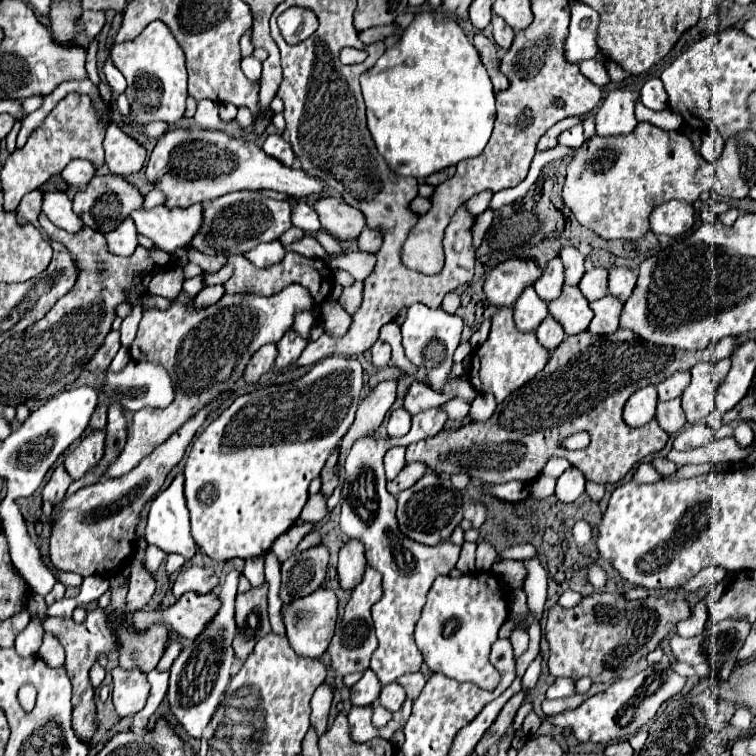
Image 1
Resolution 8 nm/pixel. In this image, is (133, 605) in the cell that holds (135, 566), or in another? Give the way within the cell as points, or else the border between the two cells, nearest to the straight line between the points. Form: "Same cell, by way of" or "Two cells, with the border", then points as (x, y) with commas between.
Same cell, by way of (134, 586)

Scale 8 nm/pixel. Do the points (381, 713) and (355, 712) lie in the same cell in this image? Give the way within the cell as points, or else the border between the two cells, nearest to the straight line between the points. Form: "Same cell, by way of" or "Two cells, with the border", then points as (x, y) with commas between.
Two cells, with the border (374, 706), (371, 720), (377, 728), (384, 727), (392, 720)

